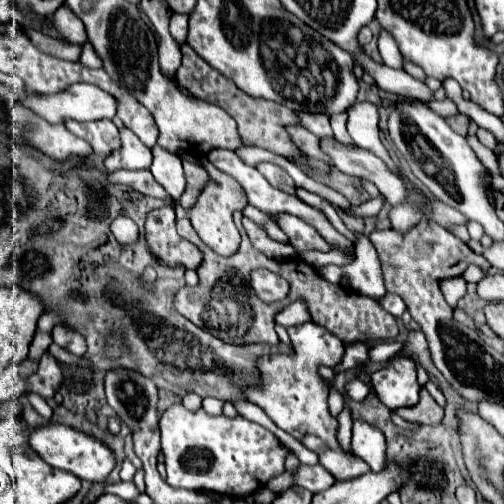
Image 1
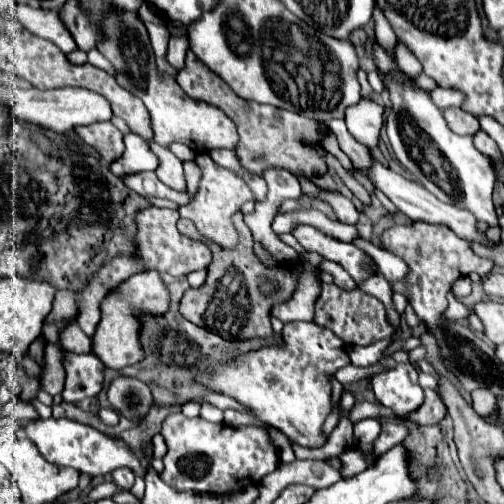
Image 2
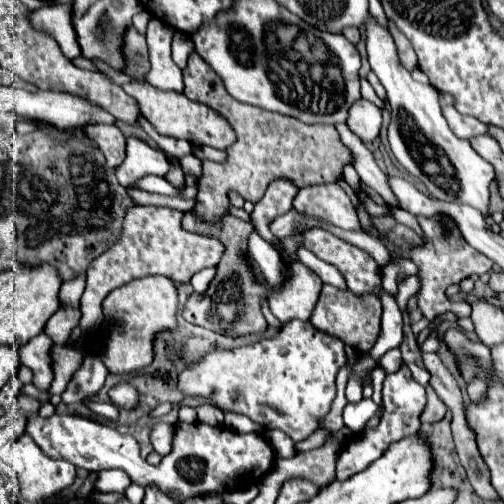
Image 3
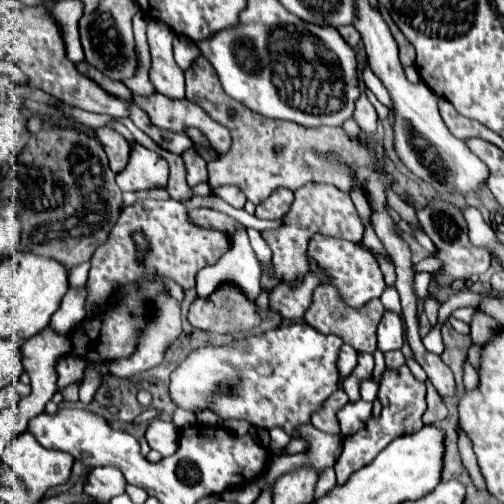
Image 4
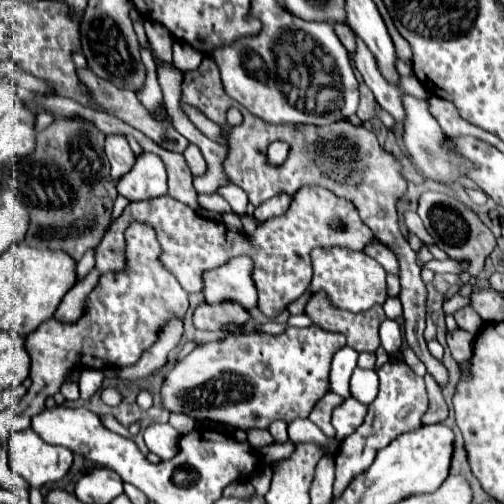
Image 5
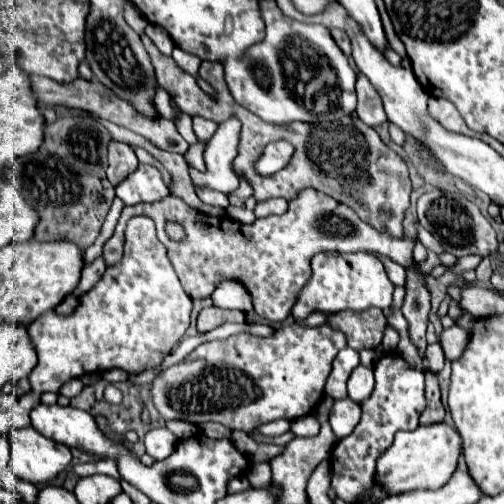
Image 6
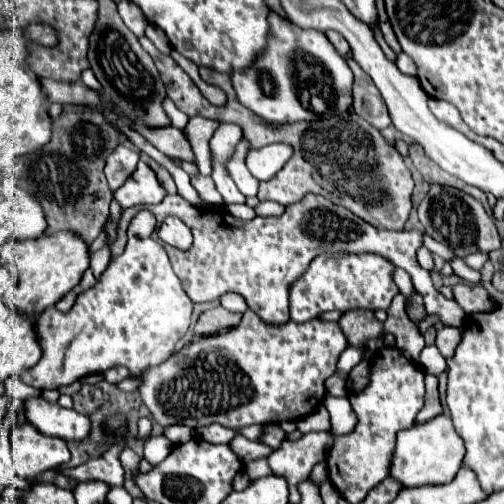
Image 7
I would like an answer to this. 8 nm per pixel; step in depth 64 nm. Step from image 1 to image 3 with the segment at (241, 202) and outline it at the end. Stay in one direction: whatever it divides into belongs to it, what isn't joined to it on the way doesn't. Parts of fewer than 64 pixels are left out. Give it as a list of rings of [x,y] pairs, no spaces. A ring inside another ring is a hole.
[[[190,54],[188,66],[182,70],[184,74],[184,94],[190,100],[198,100],[212,110],[226,116],[226,120],[232,124],[238,142],[228,148],[228,160],[222,164],[214,161],[202,160],[202,176],[198,180],[198,194],[196,194],[196,206],[190,210],[194,216],[208,224],[220,222],[222,216],[230,214],[230,198],[228,194],[234,190],[244,200],[258,202],[264,196],[266,186],[278,178],[290,178],[298,188],[322,184],[322,182],[334,182],[342,176],[342,166],[346,162],[352,162],[348,148],[342,146],[338,132],[334,126],[328,124],[304,124],[298,118],[284,116],[278,112],[268,112],[244,102],[238,102],[232,98],[220,76],[200,60],[198,54]]]

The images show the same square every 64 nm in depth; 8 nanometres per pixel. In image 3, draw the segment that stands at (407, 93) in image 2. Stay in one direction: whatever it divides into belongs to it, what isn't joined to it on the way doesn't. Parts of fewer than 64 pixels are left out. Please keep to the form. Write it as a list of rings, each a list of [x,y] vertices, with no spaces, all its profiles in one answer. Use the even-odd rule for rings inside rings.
[[[372,18],[366,20],[366,48],[372,72],[386,88],[388,102],[392,106],[392,120],[388,126],[388,142],[396,160],[418,178],[428,192],[444,202],[460,202],[476,208],[482,216],[488,216],[490,184],[494,180],[494,168],[472,150],[468,140],[458,138],[442,116],[438,104],[438,90],[430,84],[412,80],[410,72],[398,62],[396,46],[390,34],[380,28]]]

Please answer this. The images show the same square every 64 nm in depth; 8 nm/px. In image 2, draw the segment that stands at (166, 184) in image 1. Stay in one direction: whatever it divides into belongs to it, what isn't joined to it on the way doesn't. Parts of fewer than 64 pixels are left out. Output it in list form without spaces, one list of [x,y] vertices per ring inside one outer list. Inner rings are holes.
[[[150,142],[152,152],[160,158],[160,168],[156,168],[156,176],[168,184],[172,190],[176,192],[184,192],[186,190],[186,180],[184,180],[184,170],[182,170],[182,162],[168,150],[168,148],[160,148],[160,144]]]

